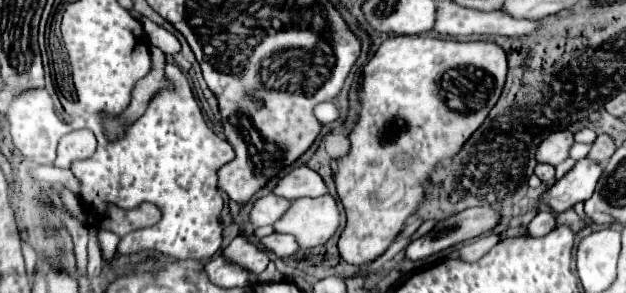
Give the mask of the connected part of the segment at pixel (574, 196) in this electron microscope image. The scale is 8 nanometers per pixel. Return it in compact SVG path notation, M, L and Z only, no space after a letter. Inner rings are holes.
M580 159L572 167L570 173L566 173L560 181L556 181L542 199L556 211L562 213L570 207L574 207L578 201L590 199L594 193L594 187L602 175L602 165L594 163L592 159Z

